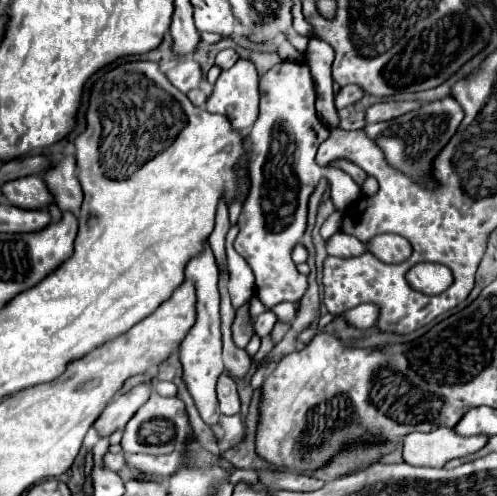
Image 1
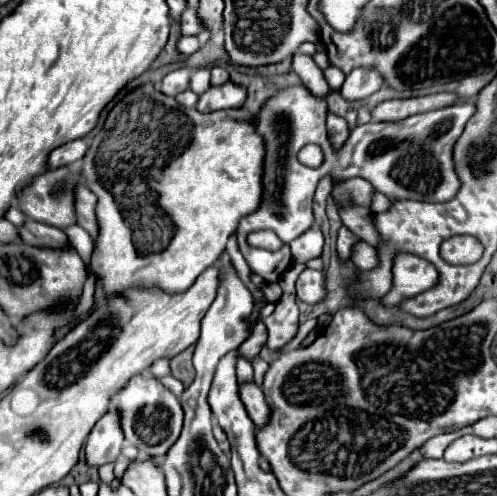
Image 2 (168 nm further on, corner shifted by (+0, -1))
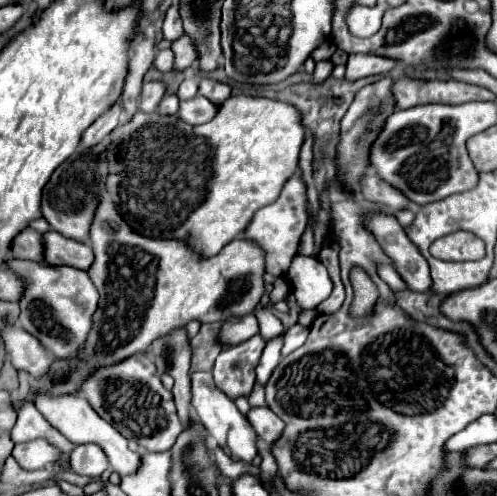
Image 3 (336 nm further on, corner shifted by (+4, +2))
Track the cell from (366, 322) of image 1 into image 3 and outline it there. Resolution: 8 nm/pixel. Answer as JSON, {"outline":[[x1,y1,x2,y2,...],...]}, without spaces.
{"outline":[[379,214,367,218,365,226,375,232,375,236,379,236,379,244,383,244,383,250,395,260,395,266,407,280,409,290,431,292,429,264,419,248,409,240,399,222,391,214]]}

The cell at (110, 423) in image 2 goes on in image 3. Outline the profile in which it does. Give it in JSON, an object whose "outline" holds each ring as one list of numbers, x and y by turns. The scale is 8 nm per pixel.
{"outline":[[93,444,77,446,69,456,69,464,75,474,89,476,89,478,97,478,109,468,107,456,103,456,103,450,95,448]]}

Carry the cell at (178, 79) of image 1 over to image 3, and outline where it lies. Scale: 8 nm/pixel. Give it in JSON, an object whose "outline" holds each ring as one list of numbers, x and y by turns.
{"outline":[[145,82,143,84,143,94,141,94,141,112,155,112,161,98,165,94,165,86,161,82]]}

